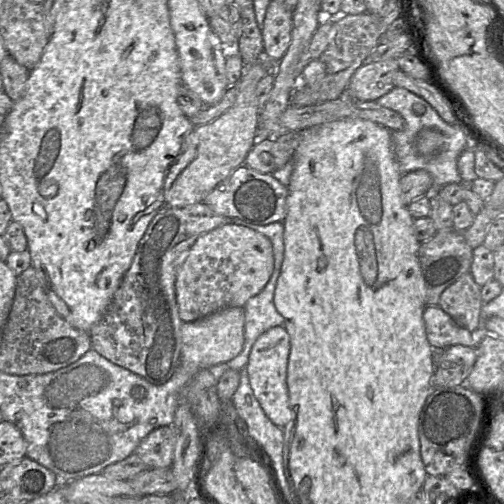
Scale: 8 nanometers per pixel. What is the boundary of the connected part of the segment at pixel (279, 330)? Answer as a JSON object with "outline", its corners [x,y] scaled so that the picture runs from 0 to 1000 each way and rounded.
{"outline":[[[546,647],[512,669],[500,687],[486,726],[502,780],[528,825],[552,847],[563,849],[579,829],[571,768],[569,726],[575,667],[563,647]]]}

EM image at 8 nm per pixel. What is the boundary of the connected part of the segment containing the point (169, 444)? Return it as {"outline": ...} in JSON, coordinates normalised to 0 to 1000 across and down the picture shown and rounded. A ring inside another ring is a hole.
{"outline":[[[343,841],[302,853],[274,883],[270,899],[298,931],[339,927],[349,883]]]}

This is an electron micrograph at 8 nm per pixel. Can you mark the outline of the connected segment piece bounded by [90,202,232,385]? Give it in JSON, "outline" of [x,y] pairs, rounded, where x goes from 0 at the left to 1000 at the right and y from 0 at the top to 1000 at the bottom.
{"outline":[[[405,401],[387,403],[381,407],[373,407],[361,413],[341,413],[341,411],[325,411],[321,417],[312,423],[290,460],[286,462],[284,470],[280,472],[268,508],[264,512],[262,524],[258,532],[246,544],[246,550],[230,575],[222,595],[214,603],[208,619],[204,621],[198,635],[183,649],[179,655],[179,669],[183,675],[183,690],[190,694],[198,704],[214,712],[216,716],[224,718],[230,724],[246,728],[268,742],[290,752],[294,758],[306,764],[323,764],[327,762],[345,742],[351,728],[357,724],[357,702],[359,702],[359,647],[363,637],[355,627],[355,613],[349,595],[349,577],[347,577],[347,558],[349,546],[355,528],[359,526],[361,518],[365,516],[367,508],[375,500],[377,492],[383,488],[387,478],[405,462],[419,458],[431,450],[440,446],[460,442],[454,431],[431,425],[425,421],[413,407]]]}

